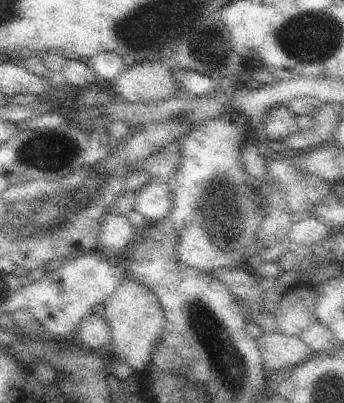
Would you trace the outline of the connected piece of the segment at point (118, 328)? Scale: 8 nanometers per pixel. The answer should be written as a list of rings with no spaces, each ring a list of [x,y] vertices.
[[[130,277],[120,284],[114,294],[102,305],[105,313],[102,315],[111,332],[111,353],[119,362],[124,361],[136,372],[146,370],[154,352],[158,339],[165,328],[166,317],[164,309],[152,290],[146,288],[139,280]]]

